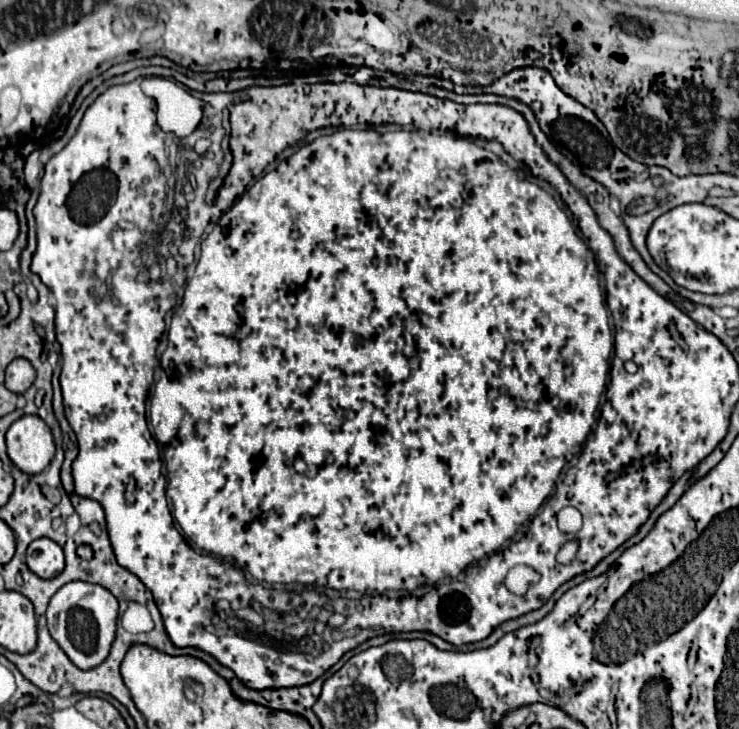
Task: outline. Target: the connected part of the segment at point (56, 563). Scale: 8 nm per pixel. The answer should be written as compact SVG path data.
M49 538L33 540L25 554L27 566L31 572L35 572L39 578L53 578L65 568L65 556L57 542Z

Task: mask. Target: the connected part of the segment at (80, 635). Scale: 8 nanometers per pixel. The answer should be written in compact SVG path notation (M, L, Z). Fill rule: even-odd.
M73 580L59 588L47 606L47 628L53 640L63 648L75 666L81 670L99 666L111 650L117 628L119 604L115 596L99 584Z

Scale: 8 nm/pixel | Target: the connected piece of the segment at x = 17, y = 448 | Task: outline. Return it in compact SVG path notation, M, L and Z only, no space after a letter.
M21 416L7 430L7 454L25 474L39 474L55 456L49 426L39 416Z

